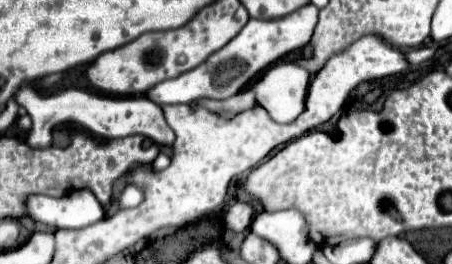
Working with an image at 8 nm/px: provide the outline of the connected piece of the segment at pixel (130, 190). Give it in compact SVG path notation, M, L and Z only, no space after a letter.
M127 185L121 193L121 196L119 196L119 208L125 210L125 208L139 206L143 199L143 193L138 187Z

